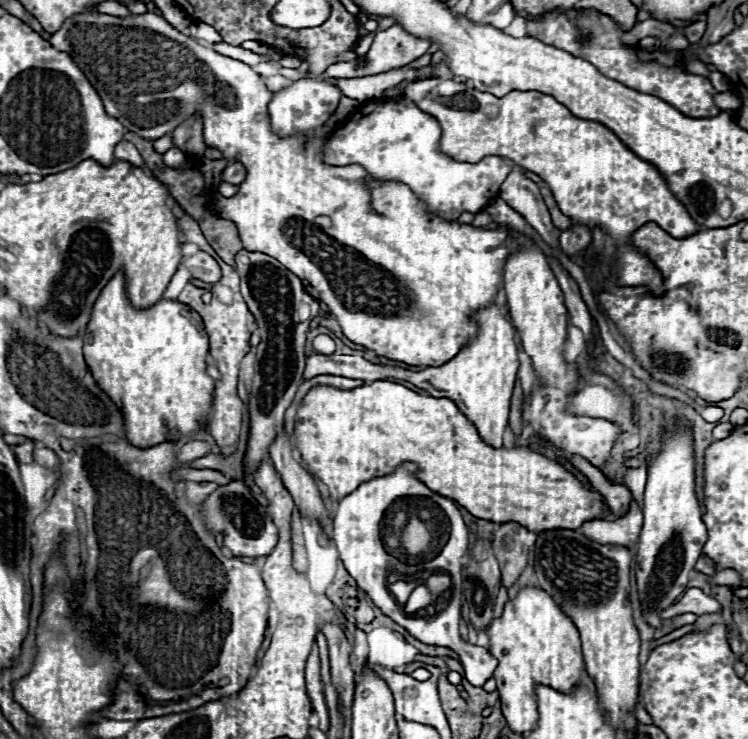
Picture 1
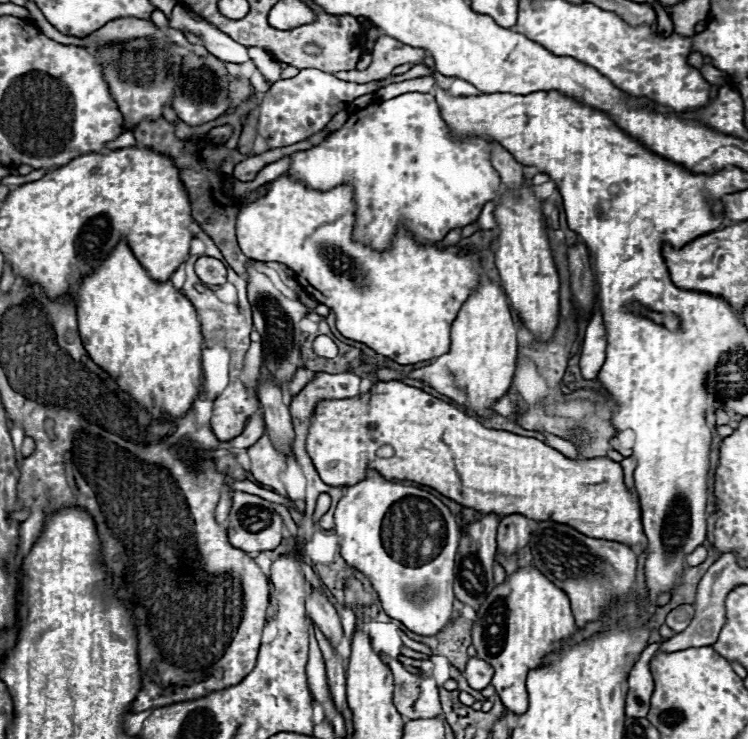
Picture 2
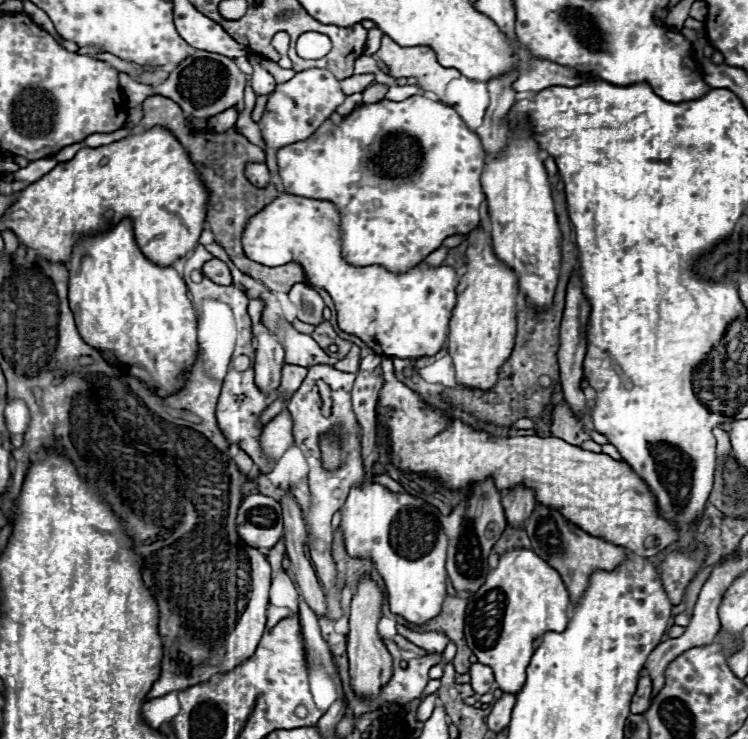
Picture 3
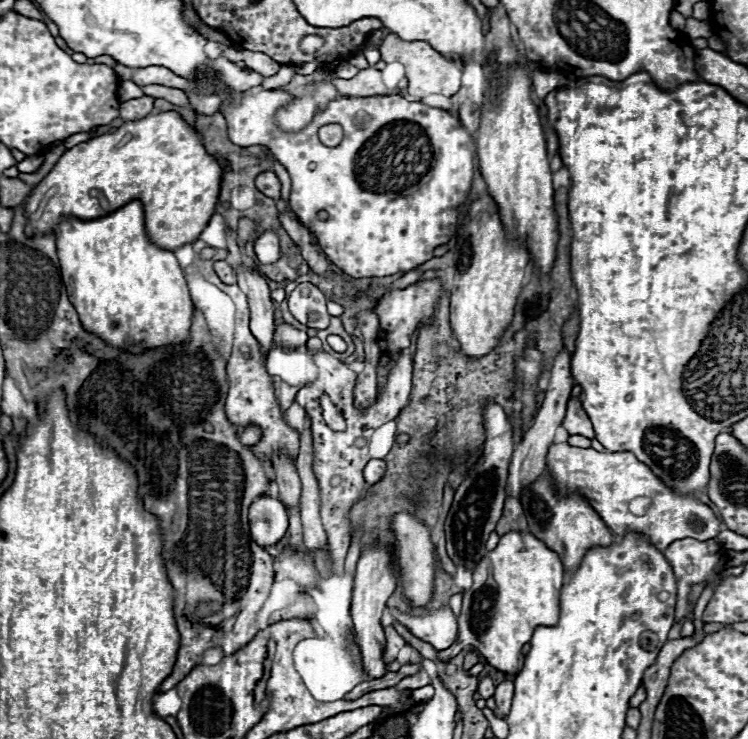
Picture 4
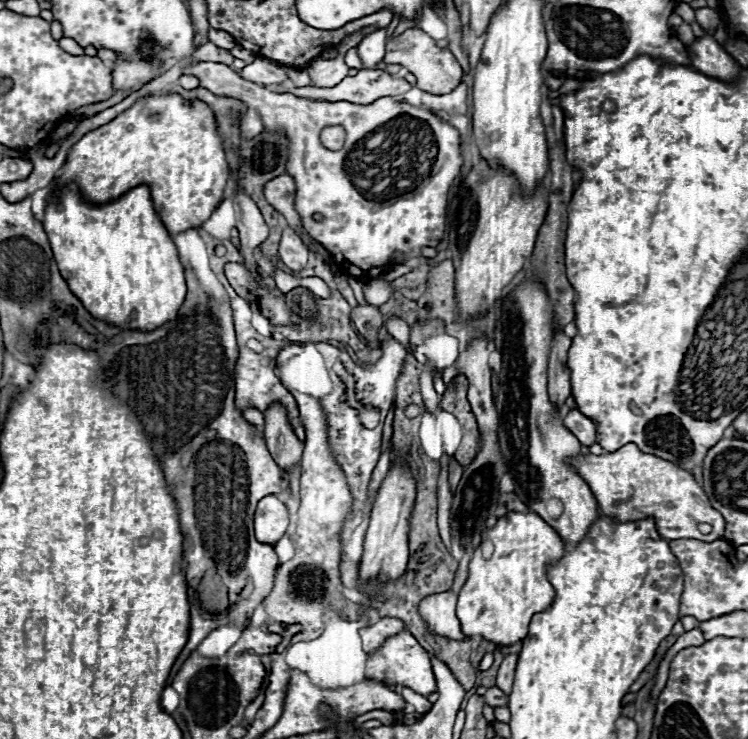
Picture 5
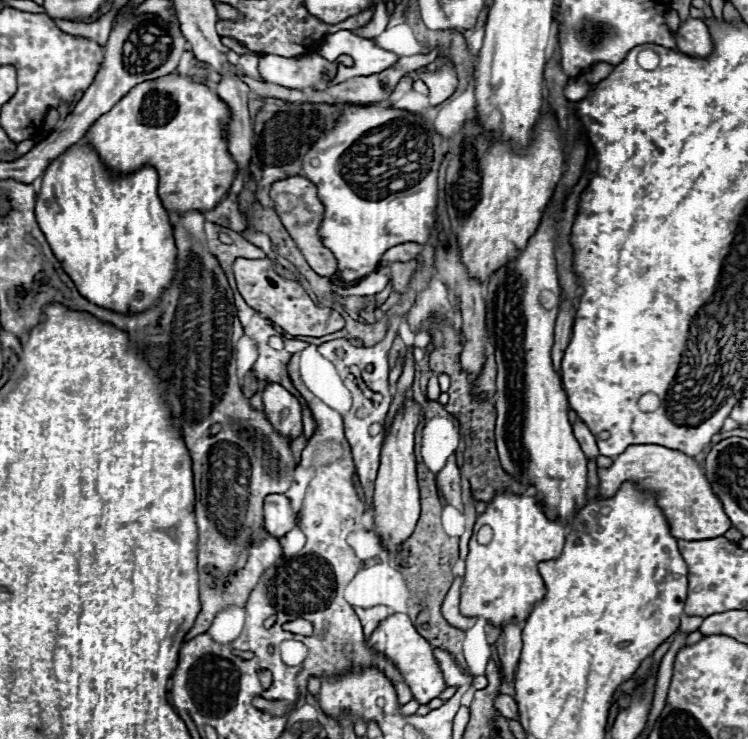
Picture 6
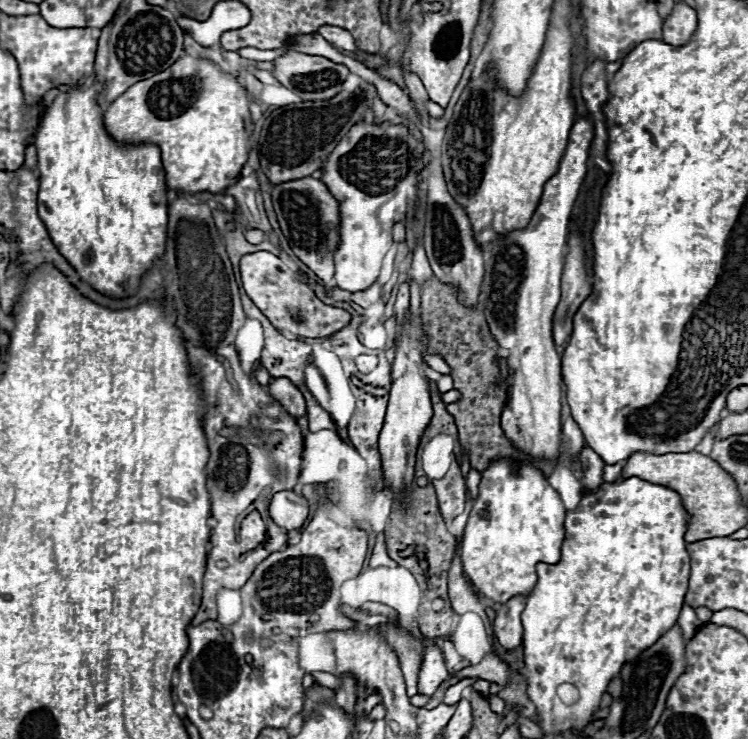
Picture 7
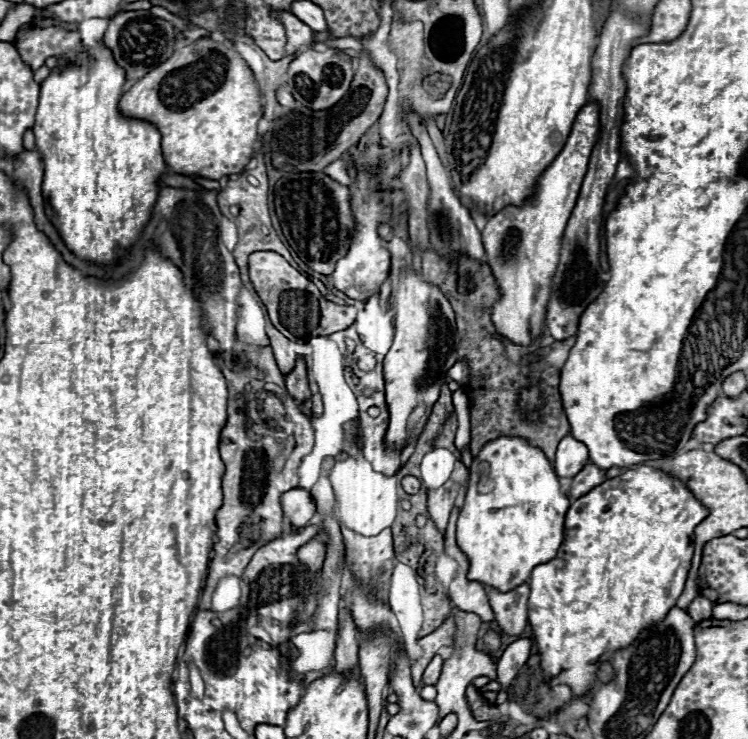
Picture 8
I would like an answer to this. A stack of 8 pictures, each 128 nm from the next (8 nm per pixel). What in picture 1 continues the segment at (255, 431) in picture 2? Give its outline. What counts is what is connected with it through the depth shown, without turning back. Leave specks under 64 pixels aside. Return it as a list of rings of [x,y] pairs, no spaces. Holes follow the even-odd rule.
[[[194,440],[194,442],[188,442],[184,444],[180,450],[178,450],[178,460],[180,462],[192,462],[196,458],[202,458],[206,456],[206,452],[216,452],[218,446],[214,444],[208,444],[204,440]]]

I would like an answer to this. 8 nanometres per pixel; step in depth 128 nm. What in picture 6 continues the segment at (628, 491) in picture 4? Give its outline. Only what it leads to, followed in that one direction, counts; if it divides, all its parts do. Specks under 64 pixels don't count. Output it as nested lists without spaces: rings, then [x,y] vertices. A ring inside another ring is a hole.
[[[634,444],[624,454],[614,458],[610,468],[598,470],[598,476],[600,496],[604,498],[614,496],[614,492],[618,492],[618,488],[628,480],[634,480],[638,486],[654,492],[658,496],[658,506],[668,518],[672,536],[678,540],[708,540],[710,536],[722,536],[732,526],[704,470],[692,456],[686,456],[684,452],[674,452],[670,448],[652,444]]]

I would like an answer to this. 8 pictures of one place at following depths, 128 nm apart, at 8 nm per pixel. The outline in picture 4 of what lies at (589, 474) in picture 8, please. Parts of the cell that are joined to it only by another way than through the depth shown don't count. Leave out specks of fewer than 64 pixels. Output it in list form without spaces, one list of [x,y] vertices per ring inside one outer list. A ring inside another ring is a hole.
[[[572,398],[568,402],[568,410],[566,410],[566,418],[562,422],[562,426],[568,430],[568,434],[580,434],[584,438],[594,438],[594,430],[592,430],[592,422],[586,416],[586,412],[582,410],[582,404],[578,398]]]

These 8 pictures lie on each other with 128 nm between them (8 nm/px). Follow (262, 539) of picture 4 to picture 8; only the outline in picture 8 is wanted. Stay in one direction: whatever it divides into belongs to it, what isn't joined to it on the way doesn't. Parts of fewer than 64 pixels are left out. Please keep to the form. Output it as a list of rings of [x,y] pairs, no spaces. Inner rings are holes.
[[[294,488],[282,496],[282,510],[294,528],[302,528],[316,512],[316,502],[308,490]]]

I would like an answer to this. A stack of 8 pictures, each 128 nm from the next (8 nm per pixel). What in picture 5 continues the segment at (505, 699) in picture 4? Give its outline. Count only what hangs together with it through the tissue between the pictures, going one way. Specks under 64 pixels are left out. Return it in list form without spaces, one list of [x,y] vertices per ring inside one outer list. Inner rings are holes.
[[[504,654],[504,660],[502,660],[502,664],[500,664],[496,686],[498,686],[504,694],[510,694],[510,690],[512,690],[516,660],[518,660],[518,654]]]

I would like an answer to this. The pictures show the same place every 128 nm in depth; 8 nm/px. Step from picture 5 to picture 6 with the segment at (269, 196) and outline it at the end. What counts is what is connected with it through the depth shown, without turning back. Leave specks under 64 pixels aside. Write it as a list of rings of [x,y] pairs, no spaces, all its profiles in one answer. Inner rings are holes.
[[[292,176],[292,178],[286,178],[286,180],[274,182],[272,190],[270,190],[270,196],[274,200],[274,208],[276,208],[282,224],[284,224],[284,228],[288,230],[288,234],[296,242],[298,250],[304,254],[304,258],[310,264],[310,268],[316,274],[320,274],[324,278],[330,278],[336,272],[336,258],[322,244],[322,238],[318,234],[318,228],[320,228],[322,218],[324,218],[324,206],[322,206],[322,202],[318,198],[316,184],[312,184],[308,178]]]

